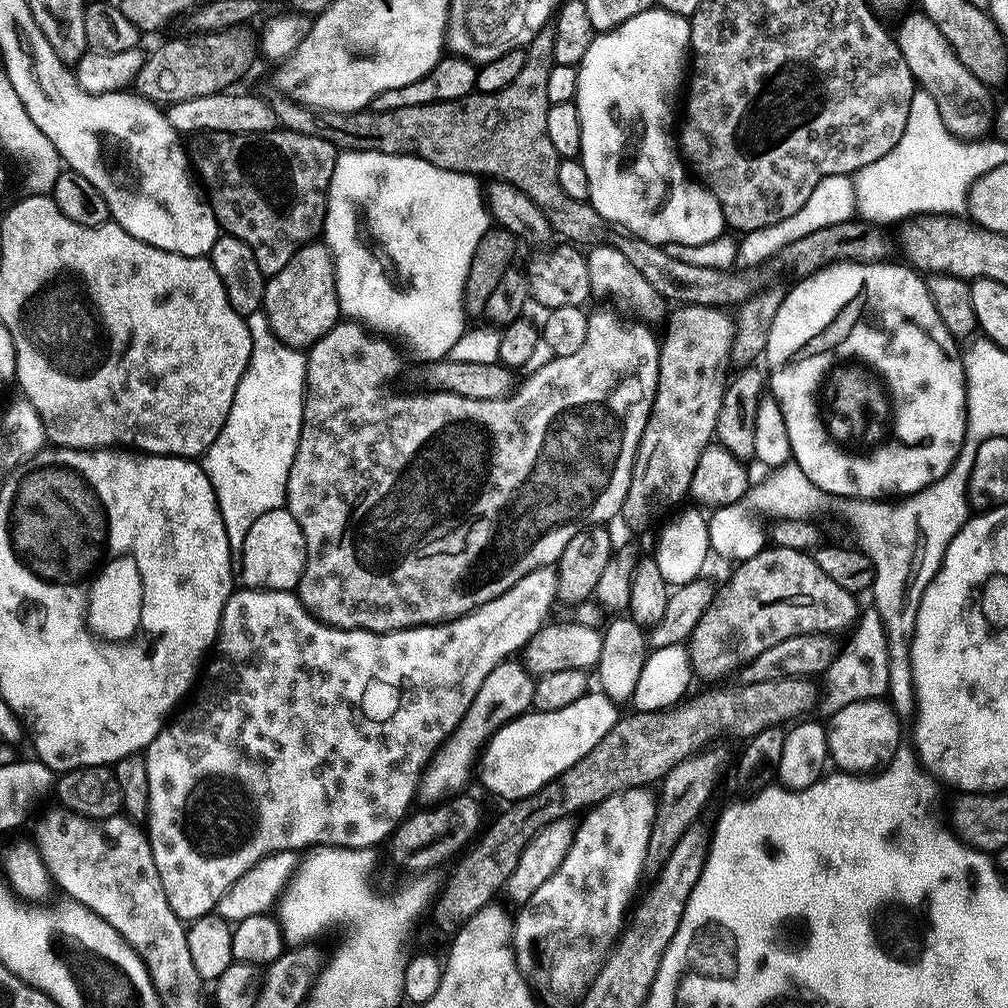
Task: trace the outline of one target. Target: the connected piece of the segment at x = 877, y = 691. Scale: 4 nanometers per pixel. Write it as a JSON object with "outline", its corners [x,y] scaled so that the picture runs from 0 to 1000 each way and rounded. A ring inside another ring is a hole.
{"outline":[[[861,601],[858,606],[856,604],[848,623],[845,644],[832,648],[817,668],[820,679],[827,681],[831,686],[828,690],[821,691],[817,696],[821,704],[825,706],[842,699],[843,696],[868,693],[880,688],[882,651],[879,645],[878,625],[869,602]]]}

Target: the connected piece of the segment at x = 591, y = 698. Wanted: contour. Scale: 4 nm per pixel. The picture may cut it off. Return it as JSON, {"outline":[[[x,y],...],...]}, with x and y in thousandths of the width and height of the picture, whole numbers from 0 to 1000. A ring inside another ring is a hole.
{"outline":[[[584,685],[573,696],[558,704],[534,706],[525,704],[513,714],[500,718],[484,733],[474,754],[474,774],[500,796],[511,796],[528,790],[569,760],[601,730],[613,713],[612,699],[595,685]]]}

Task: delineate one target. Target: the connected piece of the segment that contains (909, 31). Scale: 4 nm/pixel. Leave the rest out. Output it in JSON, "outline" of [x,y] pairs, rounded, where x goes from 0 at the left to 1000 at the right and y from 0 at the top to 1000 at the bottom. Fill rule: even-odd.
{"outline":[[[905,11],[896,17],[897,25],[889,36],[889,44],[895,50],[895,58],[899,58],[899,65],[903,65],[903,73],[910,84],[921,91],[923,97],[927,97],[931,113],[935,113],[935,121],[942,133],[961,141],[977,138],[986,127],[986,102],[984,103],[984,95],[980,92],[983,91],[981,84],[966,77],[966,73],[954,65],[950,54],[946,54],[935,30],[923,22],[918,12]]]}

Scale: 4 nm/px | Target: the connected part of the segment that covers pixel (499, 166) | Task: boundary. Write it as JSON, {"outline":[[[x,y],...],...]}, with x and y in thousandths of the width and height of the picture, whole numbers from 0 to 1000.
{"outline":[[[542,26],[538,30],[534,30],[534,34],[528,41],[522,45],[524,57],[518,65],[518,70],[514,72],[514,77],[510,77],[510,81],[506,81],[506,85],[502,85],[493,91],[473,91],[469,90],[464,95],[459,95],[453,99],[446,101],[427,101],[423,105],[395,105],[395,109],[379,109],[378,111],[370,111],[368,109],[358,109],[355,111],[318,111],[316,109],[311,110],[309,107],[304,107],[300,103],[294,102],[290,97],[278,97],[273,100],[274,112],[278,118],[278,127],[295,131],[296,133],[308,133],[309,135],[318,135],[323,137],[323,141],[327,141],[335,149],[342,151],[378,151],[379,153],[391,153],[392,155],[415,155],[418,159],[427,161],[436,167],[443,167],[451,169],[457,173],[473,173],[478,171],[484,174],[484,177],[491,177],[505,182],[506,185],[517,189],[518,192],[530,199],[533,204],[540,210],[541,216],[544,217],[547,229],[552,229],[554,233],[567,244],[590,244],[601,243],[601,232],[604,230],[605,223],[601,216],[597,216],[597,212],[593,212],[593,208],[589,208],[583,198],[574,198],[573,196],[565,196],[565,192],[562,192],[562,188],[558,188],[558,185],[554,182],[554,165],[557,161],[555,155],[550,149],[549,143],[546,142],[546,133],[542,133],[542,113],[544,112],[544,94],[542,93],[542,85],[546,78],[546,69],[548,64],[552,63],[550,58],[550,27]]]}

